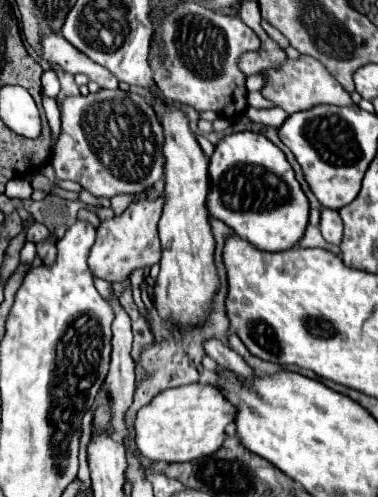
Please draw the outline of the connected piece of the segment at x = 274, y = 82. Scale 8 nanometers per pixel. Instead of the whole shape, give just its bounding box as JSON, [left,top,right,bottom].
[261,56,351,114]

